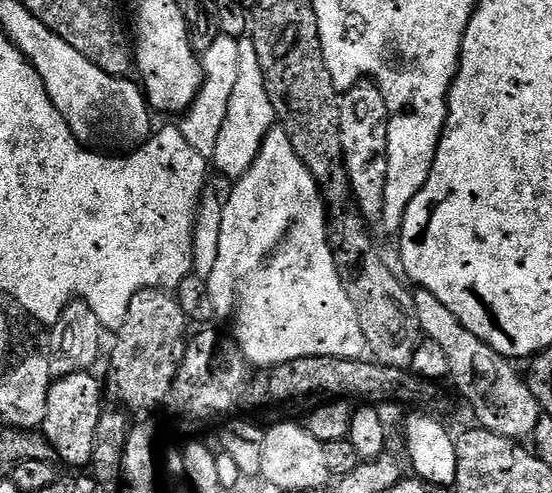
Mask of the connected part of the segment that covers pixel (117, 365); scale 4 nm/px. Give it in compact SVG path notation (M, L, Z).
M156 287L138 291L132 297L128 317L116 332L118 339L110 351L110 372L104 375L104 391L127 412L150 411L166 402L172 381L186 352L188 320L177 298L169 290Z

